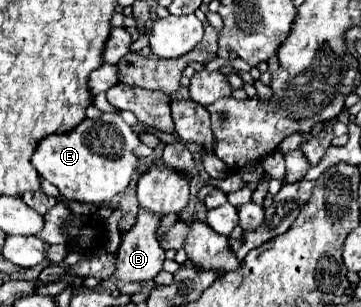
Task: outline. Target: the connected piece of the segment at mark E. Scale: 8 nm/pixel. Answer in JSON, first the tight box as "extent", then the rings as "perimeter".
{"extent":[32,113,140,203],"perimeter":[[[102,113],[98,119],[84,119],[72,133],[44,137],[32,155],[32,165],[50,181],[68,201],[80,203],[102,203],[110,201],[114,195],[122,193],[132,173],[136,173],[138,159],[132,151],[140,145],[138,135],[122,121],[116,113]]]}

